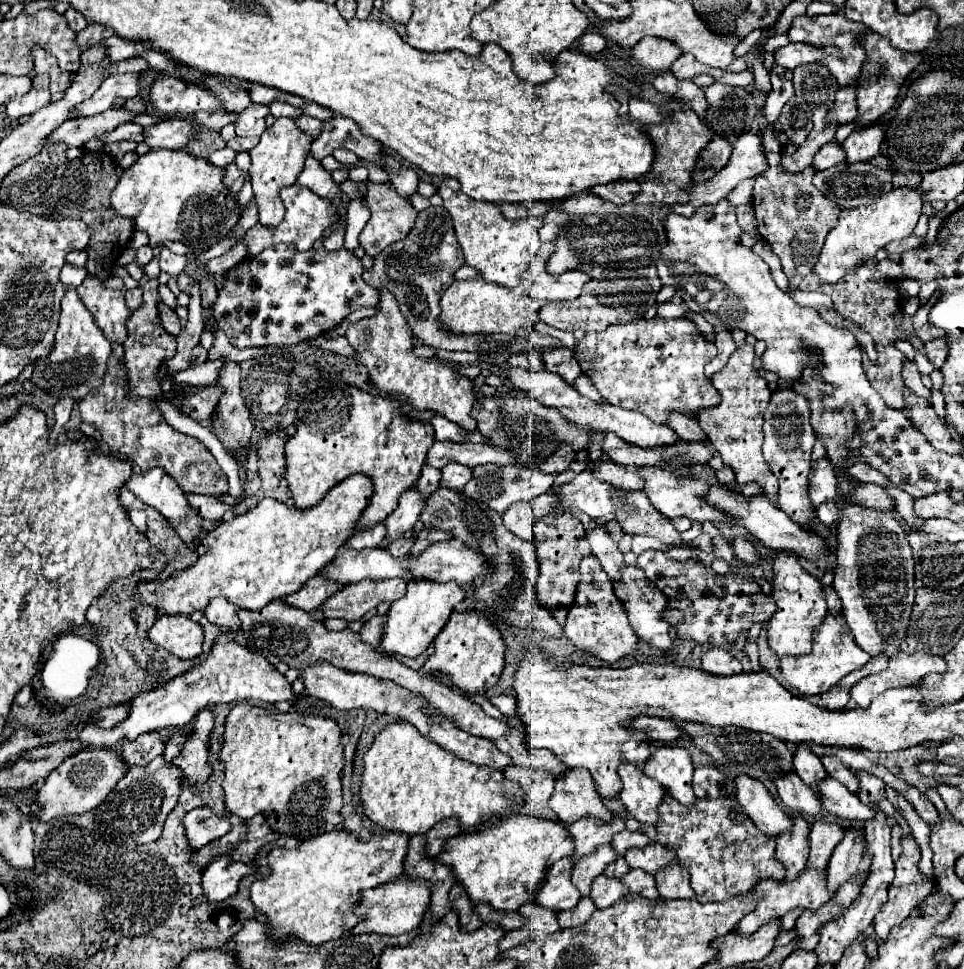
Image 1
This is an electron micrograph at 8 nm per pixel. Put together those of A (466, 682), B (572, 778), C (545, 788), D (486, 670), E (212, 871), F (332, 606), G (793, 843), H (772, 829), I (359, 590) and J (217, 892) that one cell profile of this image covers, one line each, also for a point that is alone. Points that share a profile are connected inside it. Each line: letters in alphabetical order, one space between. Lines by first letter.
A D
B
C
E J
F I
G
H

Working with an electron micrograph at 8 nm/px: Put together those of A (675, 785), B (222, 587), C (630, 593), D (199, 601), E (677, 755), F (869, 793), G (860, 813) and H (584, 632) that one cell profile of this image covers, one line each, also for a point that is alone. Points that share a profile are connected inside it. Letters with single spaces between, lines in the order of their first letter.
A E
B D
C
F
G
H

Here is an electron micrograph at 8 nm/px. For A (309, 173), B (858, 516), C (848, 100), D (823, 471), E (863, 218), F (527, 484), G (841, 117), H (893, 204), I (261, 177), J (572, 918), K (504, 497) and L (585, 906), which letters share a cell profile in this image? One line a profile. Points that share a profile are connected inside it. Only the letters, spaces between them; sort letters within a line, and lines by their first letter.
A
B
C G
D
E H
F K
I
J L

